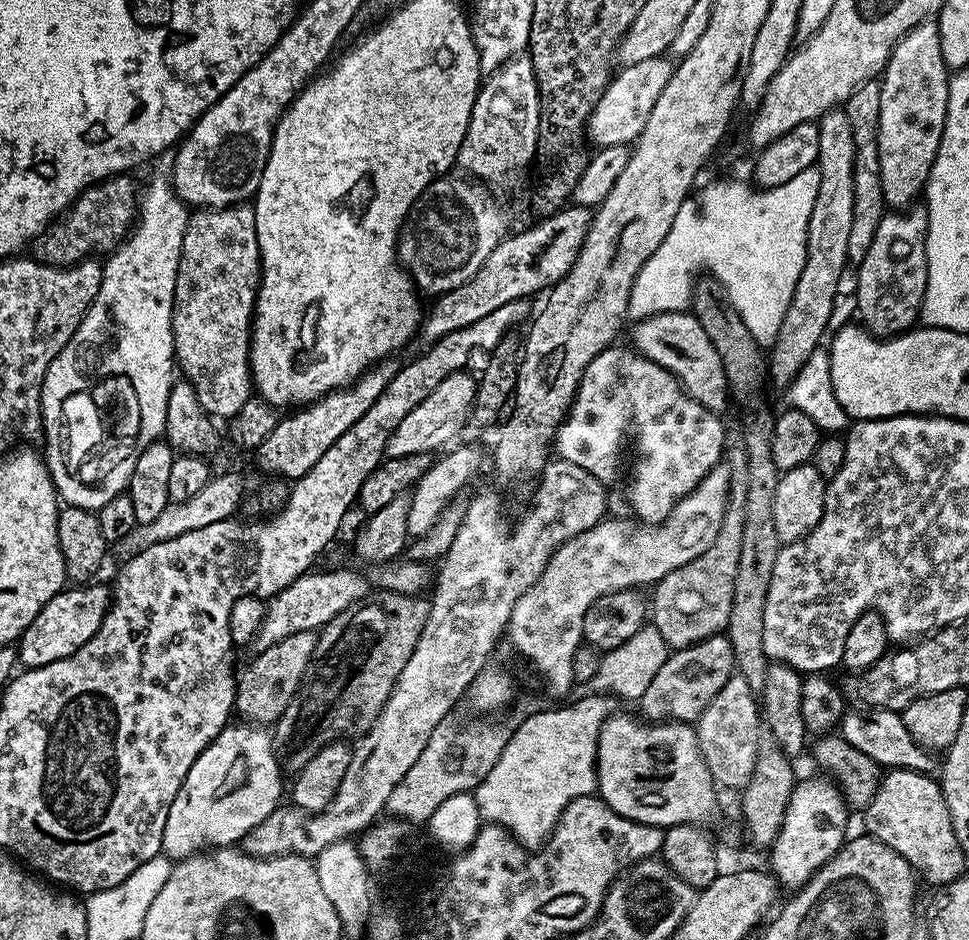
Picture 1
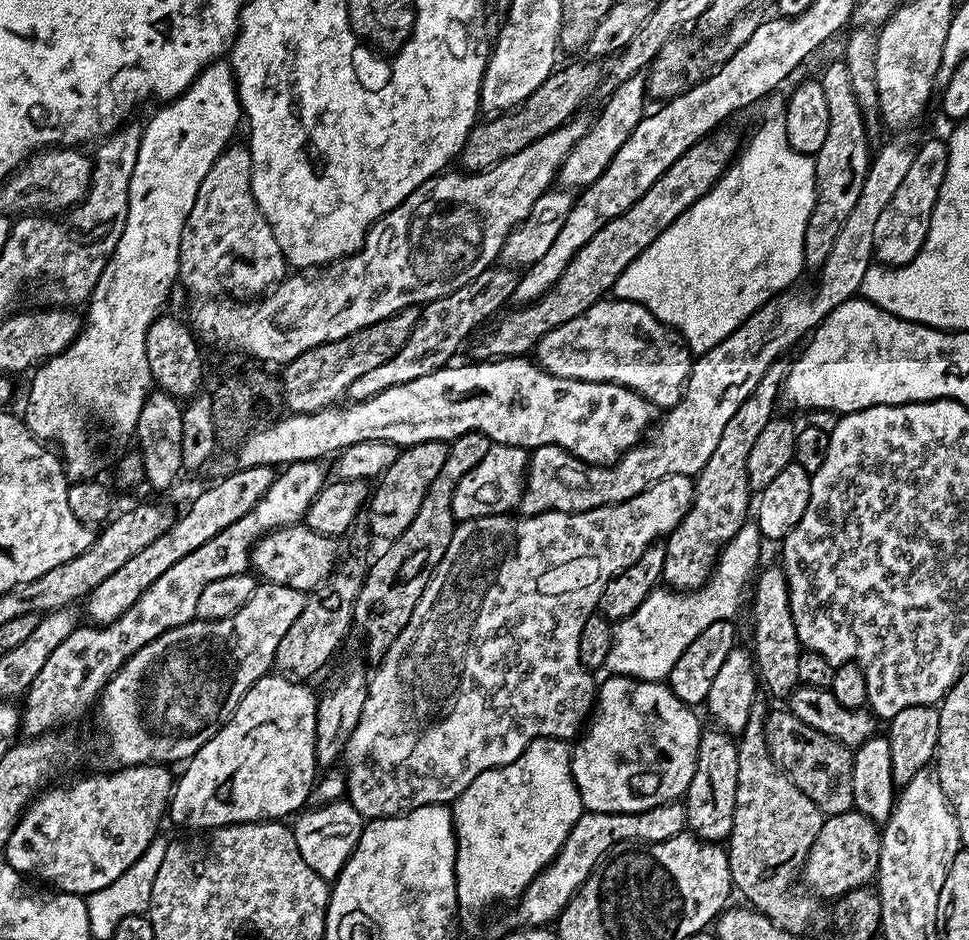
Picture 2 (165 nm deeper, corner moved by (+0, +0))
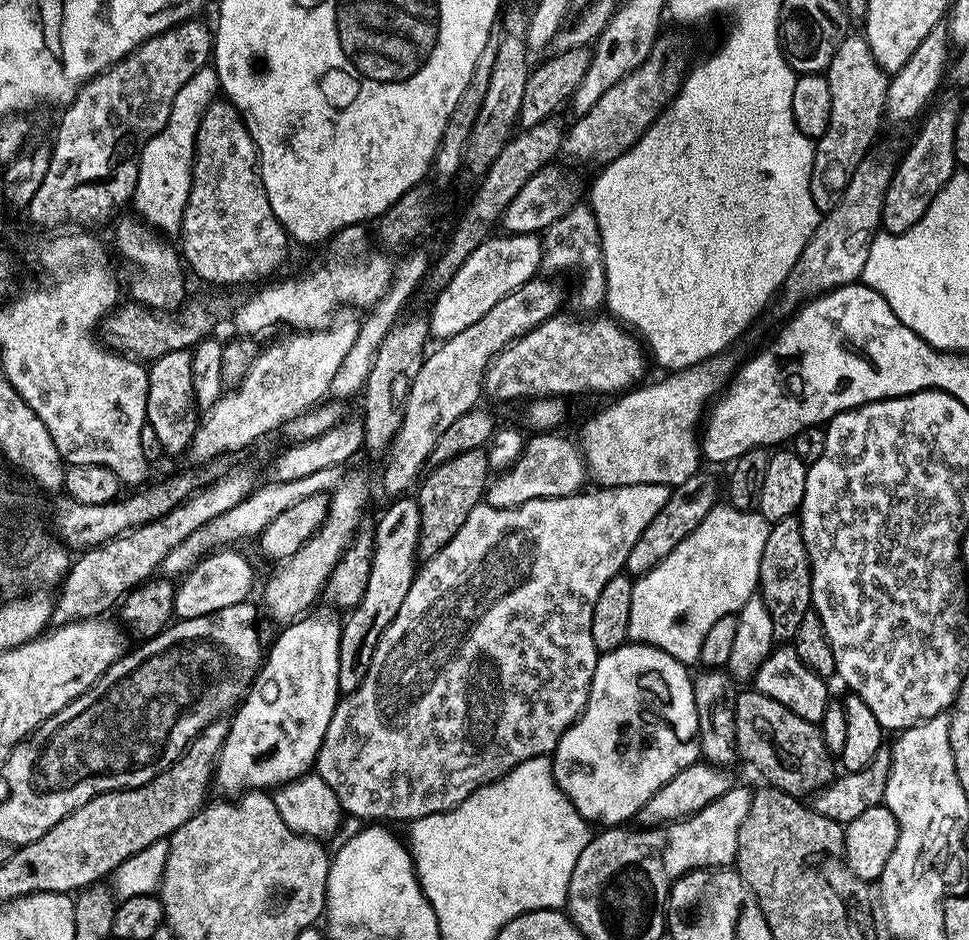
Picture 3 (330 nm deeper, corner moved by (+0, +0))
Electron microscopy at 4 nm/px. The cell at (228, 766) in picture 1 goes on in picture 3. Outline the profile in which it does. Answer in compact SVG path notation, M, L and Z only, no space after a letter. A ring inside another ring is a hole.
M328 612L305 615L279 629L280 637L273 642L269 652L267 649L252 687L231 713L226 742L220 751L214 777L215 787L220 787L225 797L235 798L253 790L275 790L313 771L326 726L330 726L330 718L342 696L338 686L338 646L342 624L339 619L332 620L333 613Z

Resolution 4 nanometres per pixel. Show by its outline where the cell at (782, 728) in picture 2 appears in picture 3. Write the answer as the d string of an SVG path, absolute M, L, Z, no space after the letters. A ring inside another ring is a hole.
M755 690L737 695L732 709L739 759L757 768L771 787L797 798L808 798L834 779L834 756L828 751L817 725L798 718L782 702L774 702L774 698L766 698L766 694Z

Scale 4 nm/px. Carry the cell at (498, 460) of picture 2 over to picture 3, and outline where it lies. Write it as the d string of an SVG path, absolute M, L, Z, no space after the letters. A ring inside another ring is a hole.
M551 431L551 432L542 432L539 434L532 434L532 437L530 438L527 437L524 446L524 451L521 452L520 456L516 459L516 461L512 463L512 465L510 465L509 468L503 469L503 471L501 471L499 475L497 475L500 476L497 478L497 480L495 477L495 479L493 479L491 483L489 483L486 489L487 504L489 504L490 506L494 506L495 508L517 508L518 506L522 506L523 504L525 504L526 502L530 502L531 500L541 500L542 498L558 498L559 496L573 496L574 493L581 491L581 489L583 489L586 484L586 469L584 467L583 455L579 447L577 447L577 445L573 443L573 441L571 444L571 442L568 441L566 437L556 436L556 435L560 434L557 434L555 431Z

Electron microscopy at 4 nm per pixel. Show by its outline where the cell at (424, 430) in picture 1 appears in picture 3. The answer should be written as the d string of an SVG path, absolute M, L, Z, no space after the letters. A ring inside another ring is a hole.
M336 465L329 466L326 470L318 470L314 474L306 474L306 478L294 478L294 482L261 483L253 488L249 496L242 498L242 502L238 502L234 510L226 510L226 514L218 514L218 518L210 518L210 522L198 526L198 530L194 530L194 534L190 534L186 542L178 542L178 546L174 546L170 554L166 554L162 565L163 575L168 578L179 577L197 560L231 545L228 544L231 540L242 540L246 536L259 537L262 529L270 526L270 522L274 522L274 518L278 518L278 514L282 514L289 506L294 506L294 502L302 502L302 498L310 498L310 494L331 493L345 475L345 469L341 465Z

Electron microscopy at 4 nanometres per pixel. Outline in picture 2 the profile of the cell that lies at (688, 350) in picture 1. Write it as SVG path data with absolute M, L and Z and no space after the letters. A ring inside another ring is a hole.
M605 298L590 306L590 310L578 314L578 318L550 330L550 334L546 334L536 343L534 359L540 367L558 378L621 384L642 394L657 409L667 410L674 407L684 396L694 354L684 343L684 337L663 324L654 314L650 314L646 306L635 304L632 300Z

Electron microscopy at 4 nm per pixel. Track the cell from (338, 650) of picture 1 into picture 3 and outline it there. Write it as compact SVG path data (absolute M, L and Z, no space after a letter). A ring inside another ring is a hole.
M484 448L466 450L466 454L458 454L458 458L450 458L450 462L437 464L431 471L425 480L423 477L419 481L420 493L414 496L420 508L418 556L421 561L432 560L434 554L438 554L442 546L462 530L462 522L466 522L466 518L470 518L470 510L481 503L490 483L488 454Z

